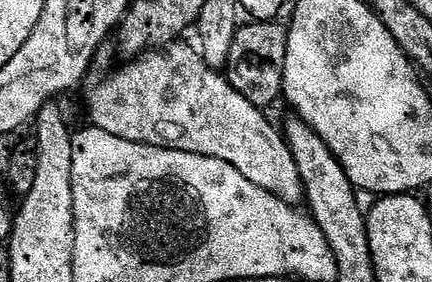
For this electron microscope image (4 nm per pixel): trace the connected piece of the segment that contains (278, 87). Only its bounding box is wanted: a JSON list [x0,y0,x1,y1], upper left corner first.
[224,21,288,111]

